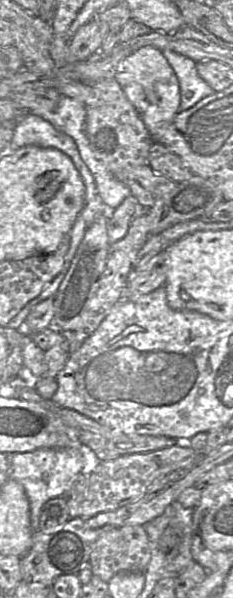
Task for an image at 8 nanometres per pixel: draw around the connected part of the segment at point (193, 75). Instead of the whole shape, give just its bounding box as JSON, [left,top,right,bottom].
[161,50,214,111]

